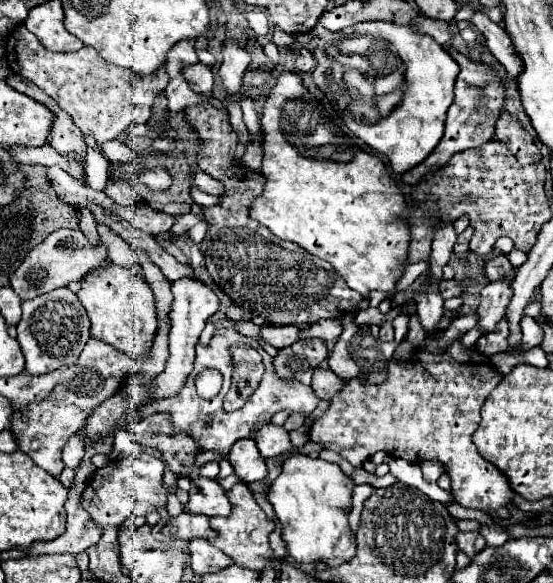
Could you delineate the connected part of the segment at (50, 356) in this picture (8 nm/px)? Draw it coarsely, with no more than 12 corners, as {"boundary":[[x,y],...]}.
{"boundary":[[60,287],[22,303],[26,371],[72,365],[90,339],[80,299]]}

